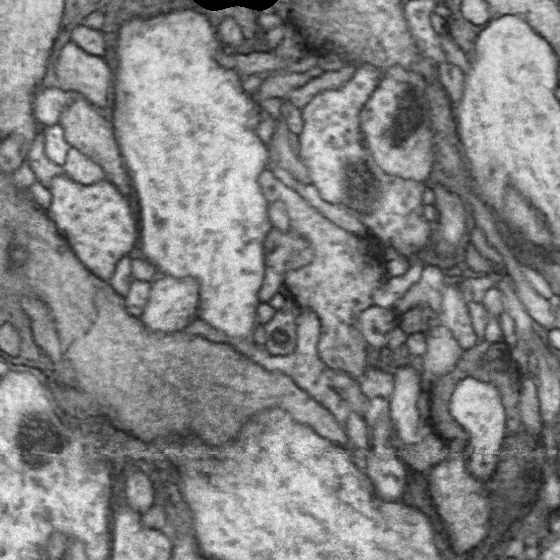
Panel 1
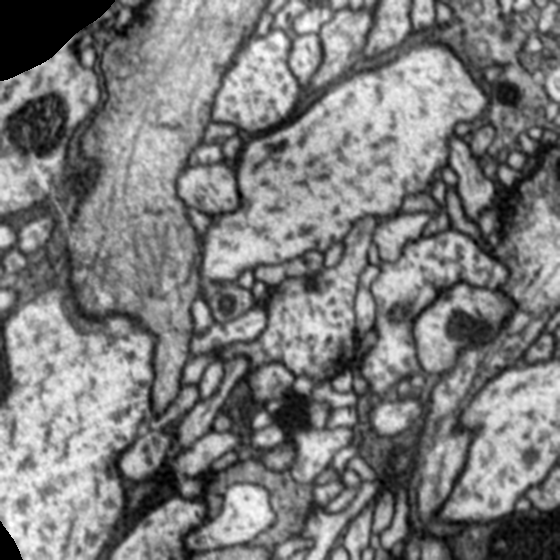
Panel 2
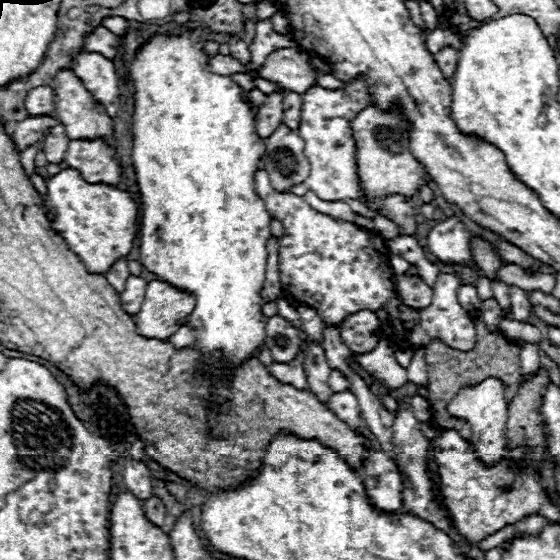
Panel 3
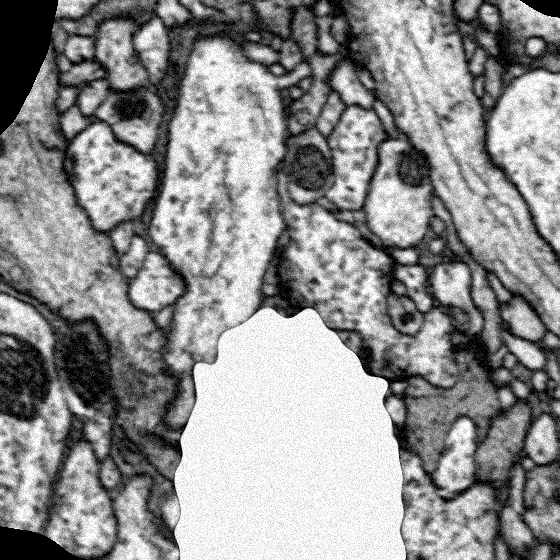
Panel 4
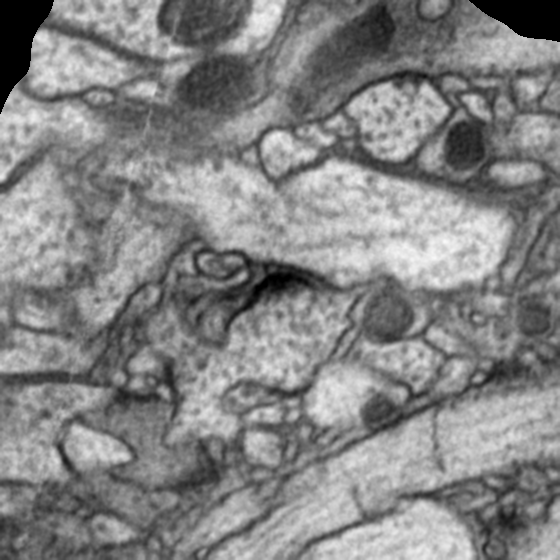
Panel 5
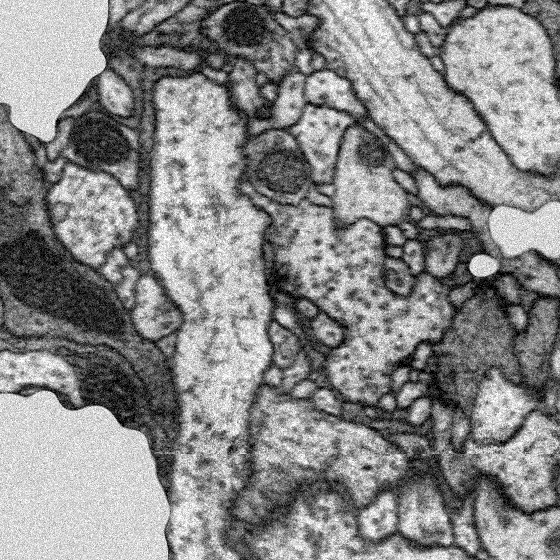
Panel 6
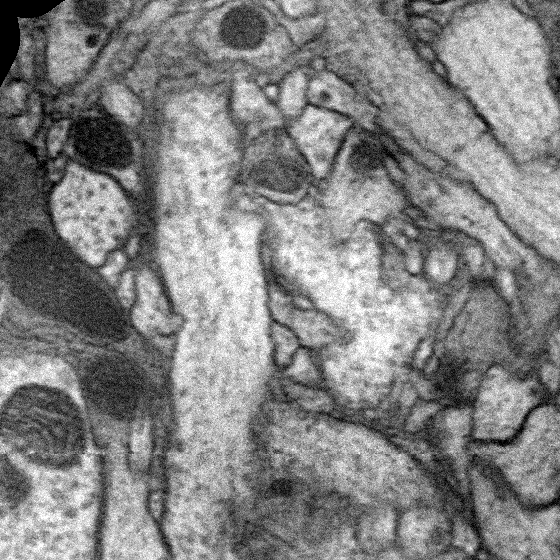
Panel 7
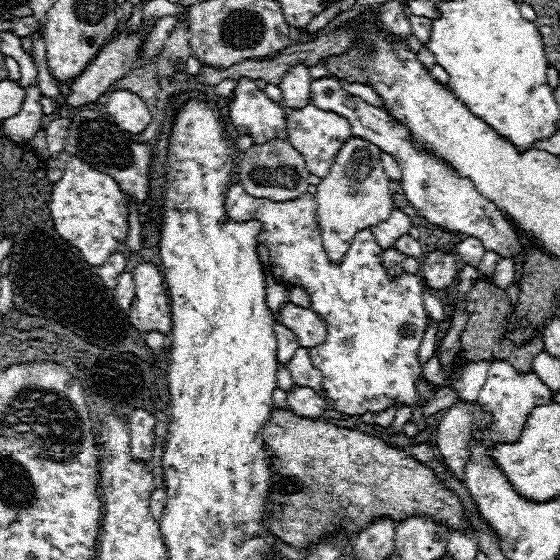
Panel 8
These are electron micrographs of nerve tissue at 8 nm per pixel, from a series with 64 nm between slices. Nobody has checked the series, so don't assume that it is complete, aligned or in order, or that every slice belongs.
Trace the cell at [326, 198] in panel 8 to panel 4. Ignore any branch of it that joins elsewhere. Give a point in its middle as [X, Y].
[397, 204]

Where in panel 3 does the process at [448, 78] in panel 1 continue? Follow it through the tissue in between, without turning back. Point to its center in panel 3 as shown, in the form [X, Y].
[447, 58]

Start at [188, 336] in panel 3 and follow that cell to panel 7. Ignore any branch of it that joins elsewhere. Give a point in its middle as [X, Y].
[163, 344]

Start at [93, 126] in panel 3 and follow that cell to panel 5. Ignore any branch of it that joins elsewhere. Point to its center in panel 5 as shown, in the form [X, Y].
[543, 137]

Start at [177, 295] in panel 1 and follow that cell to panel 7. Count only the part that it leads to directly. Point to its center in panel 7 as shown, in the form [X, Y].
[151, 315]

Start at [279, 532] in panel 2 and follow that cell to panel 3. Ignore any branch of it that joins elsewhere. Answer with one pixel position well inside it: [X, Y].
[449, 371]

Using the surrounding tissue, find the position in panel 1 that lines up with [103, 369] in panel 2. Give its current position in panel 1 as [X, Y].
[289, 478]

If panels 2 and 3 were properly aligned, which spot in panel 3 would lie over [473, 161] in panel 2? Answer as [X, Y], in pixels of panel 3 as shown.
[250, 55]

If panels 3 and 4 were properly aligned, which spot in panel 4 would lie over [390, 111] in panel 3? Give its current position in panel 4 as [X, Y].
[424, 139]

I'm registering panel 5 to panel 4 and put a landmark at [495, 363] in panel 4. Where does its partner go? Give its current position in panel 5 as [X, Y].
[183, 489]

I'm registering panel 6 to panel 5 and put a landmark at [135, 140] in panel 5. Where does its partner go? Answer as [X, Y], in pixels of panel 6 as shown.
[187, 459]

